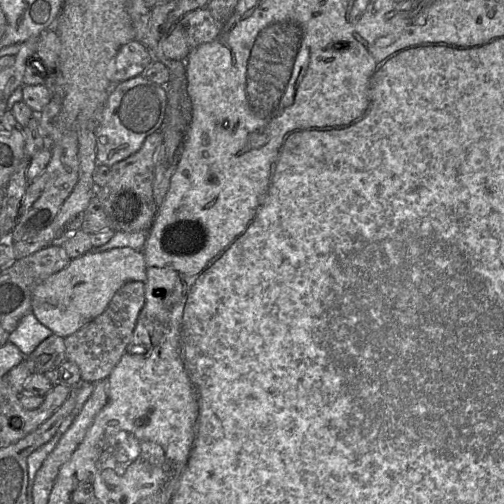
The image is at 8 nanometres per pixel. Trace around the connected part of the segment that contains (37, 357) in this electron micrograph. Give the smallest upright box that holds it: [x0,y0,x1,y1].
[26,333,66,374]

